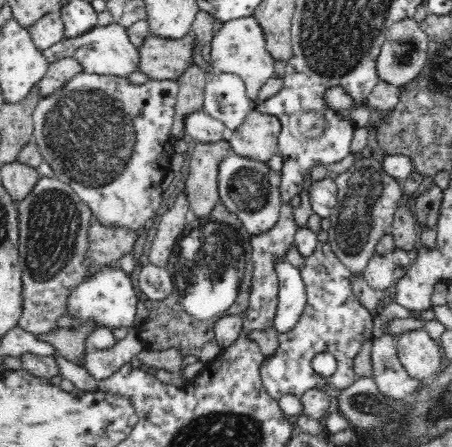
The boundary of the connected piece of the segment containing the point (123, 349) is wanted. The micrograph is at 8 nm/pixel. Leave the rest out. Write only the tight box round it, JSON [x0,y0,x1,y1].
[84,327,143,381]

